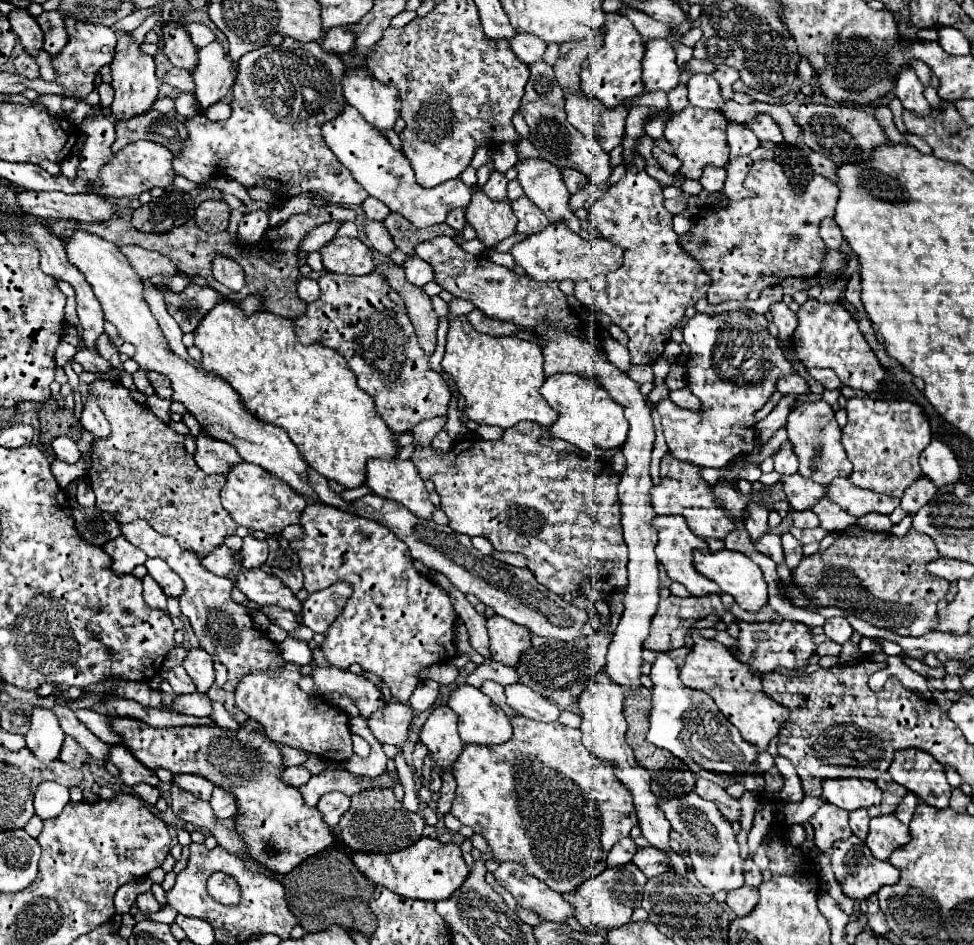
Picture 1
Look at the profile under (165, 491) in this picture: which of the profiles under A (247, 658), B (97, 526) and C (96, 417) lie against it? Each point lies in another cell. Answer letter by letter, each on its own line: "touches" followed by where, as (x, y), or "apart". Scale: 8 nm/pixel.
A: touches (164, 534)
B: touches (108, 514)
C: touches (103, 413)

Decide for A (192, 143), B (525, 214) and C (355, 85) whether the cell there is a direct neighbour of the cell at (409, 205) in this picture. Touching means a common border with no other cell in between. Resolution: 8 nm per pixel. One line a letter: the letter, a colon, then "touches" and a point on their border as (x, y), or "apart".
A: touches (336, 156)
B: apart
C: touches (364, 119)

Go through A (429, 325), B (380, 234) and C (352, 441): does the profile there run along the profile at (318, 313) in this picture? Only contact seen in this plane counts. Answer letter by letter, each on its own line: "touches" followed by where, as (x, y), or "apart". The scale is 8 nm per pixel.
A: touches (405, 309)
B: apart
C: touches (349, 369)

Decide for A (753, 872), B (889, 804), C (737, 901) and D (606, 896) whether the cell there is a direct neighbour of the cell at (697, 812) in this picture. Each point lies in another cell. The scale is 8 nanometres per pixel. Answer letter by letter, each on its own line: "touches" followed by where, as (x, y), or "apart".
A: touches (742, 872)
B: apart
C: touches (735, 889)
D: apart

